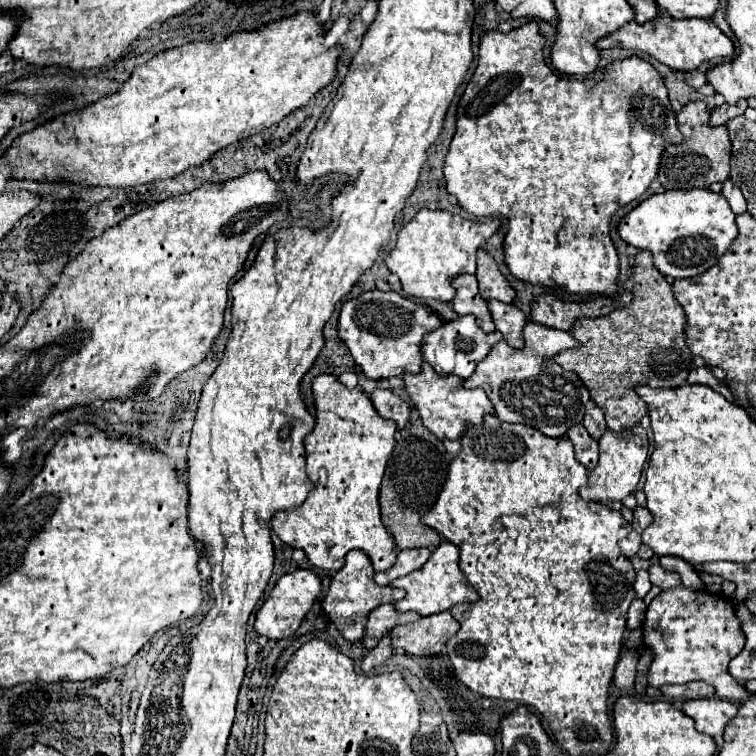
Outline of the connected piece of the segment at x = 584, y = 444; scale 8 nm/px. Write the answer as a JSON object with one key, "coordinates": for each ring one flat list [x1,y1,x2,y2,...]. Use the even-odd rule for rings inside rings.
{"coordinates":[[577,424,577,426,569,428,567,436,569,436,569,440,571,440,573,446,575,446,575,458,577,458,587,470,593,470,595,464,597,464,597,454,599,454,597,440,593,440,593,438,589,436,589,432,585,432,585,426,583,426,583,424]]}

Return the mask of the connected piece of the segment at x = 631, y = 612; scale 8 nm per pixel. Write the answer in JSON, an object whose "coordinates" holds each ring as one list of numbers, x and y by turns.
{"coordinates":[[635,598,627,613,627,627,629,629,635,629,641,626,643,618,645,618,645,611,647,606,644,604,642,599]]}

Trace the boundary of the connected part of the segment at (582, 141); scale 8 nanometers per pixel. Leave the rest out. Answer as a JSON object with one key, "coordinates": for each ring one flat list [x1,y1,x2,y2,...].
{"coordinates":[[527,22,519,28,513,28,507,34,501,34,497,30,489,30,481,36,479,44,479,60,477,70,471,76,465,94,459,100,459,114,455,122,455,136,451,140,449,152,445,156,445,188,449,194,453,194,459,202,459,206,473,216,493,216,499,214,507,218,507,234,503,240,503,252,505,252,505,264,509,272,525,282,531,284,543,284,547,288,565,288,573,294,603,294,603,296,617,296,617,276,619,276,619,258,617,250,609,238,609,220,611,216,625,204,641,198,641,194,649,188,651,180,657,176,657,168,661,162,661,152,667,144,679,144,683,140,681,132,677,130,675,112,667,98,667,88,659,76,659,72,643,58,631,56,625,60,615,60,607,68,597,70,597,74,585,76,585,78,567,78,557,74,545,64,543,58,543,46,545,38,539,34,535,22]]}

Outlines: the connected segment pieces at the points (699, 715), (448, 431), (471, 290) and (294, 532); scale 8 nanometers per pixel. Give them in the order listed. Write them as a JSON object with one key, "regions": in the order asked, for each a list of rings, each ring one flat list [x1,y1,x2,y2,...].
{"regions":[[[701,698,687,700,683,712,695,720,695,728,703,734,709,734,715,740,721,740,725,726,737,714,737,704,719,698]],[[427,362,421,364,421,374,405,374,403,382,405,382,405,392,409,394,413,406,417,408,417,412,421,416,421,422,437,438,459,440,461,434,465,432,467,422,479,424,483,420,485,412,493,412,493,406,481,388,465,390,461,386,461,382,463,382,461,378,441,376]],[[461,274,453,280,453,286,457,290,455,298,451,300,453,304,453,312,463,316,463,314,473,314,477,320,477,326,483,332,493,332,493,320,491,314,487,310,487,302,479,296,479,288,477,288,477,278,471,274]],[[331,374,315,376,311,392,317,410,315,428,303,442,307,478,315,486,299,508,275,512,271,528,283,544,301,548,315,568,339,570,345,554,357,548,371,558,375,572,385,572,395,564,397,546,381,522,379,484,395,446,393,434,397,426,393,420,377,416,361,388,349,390]]]}

